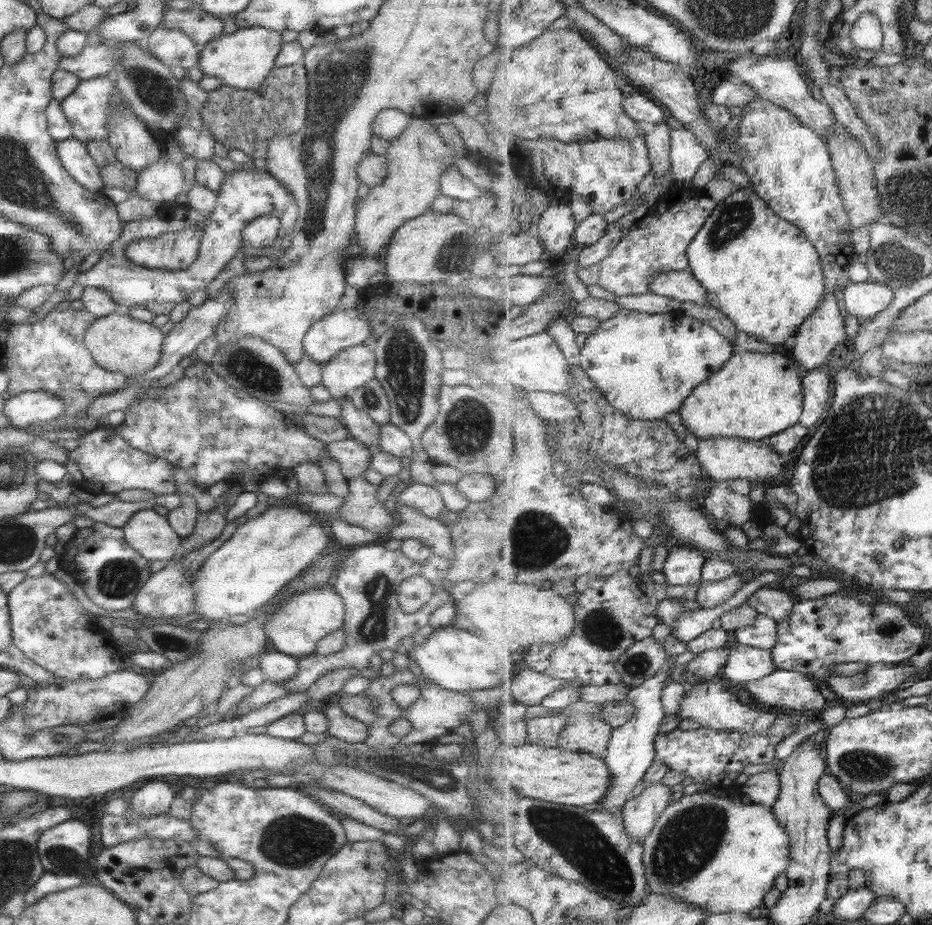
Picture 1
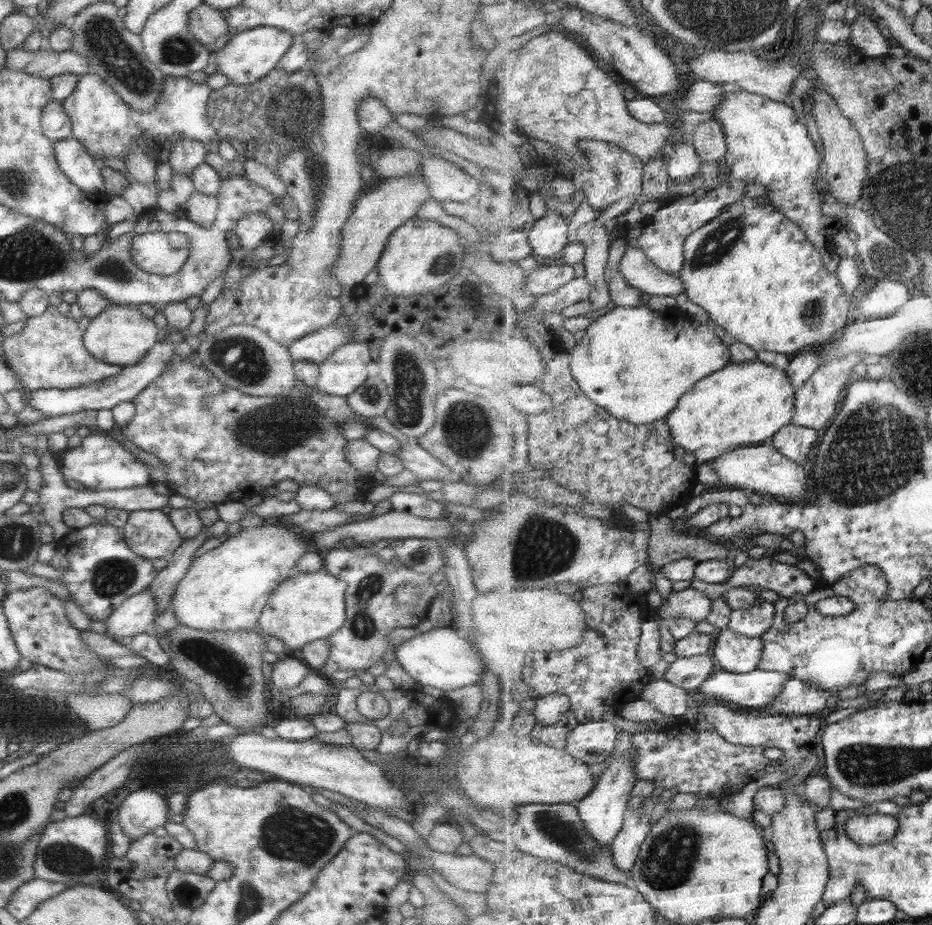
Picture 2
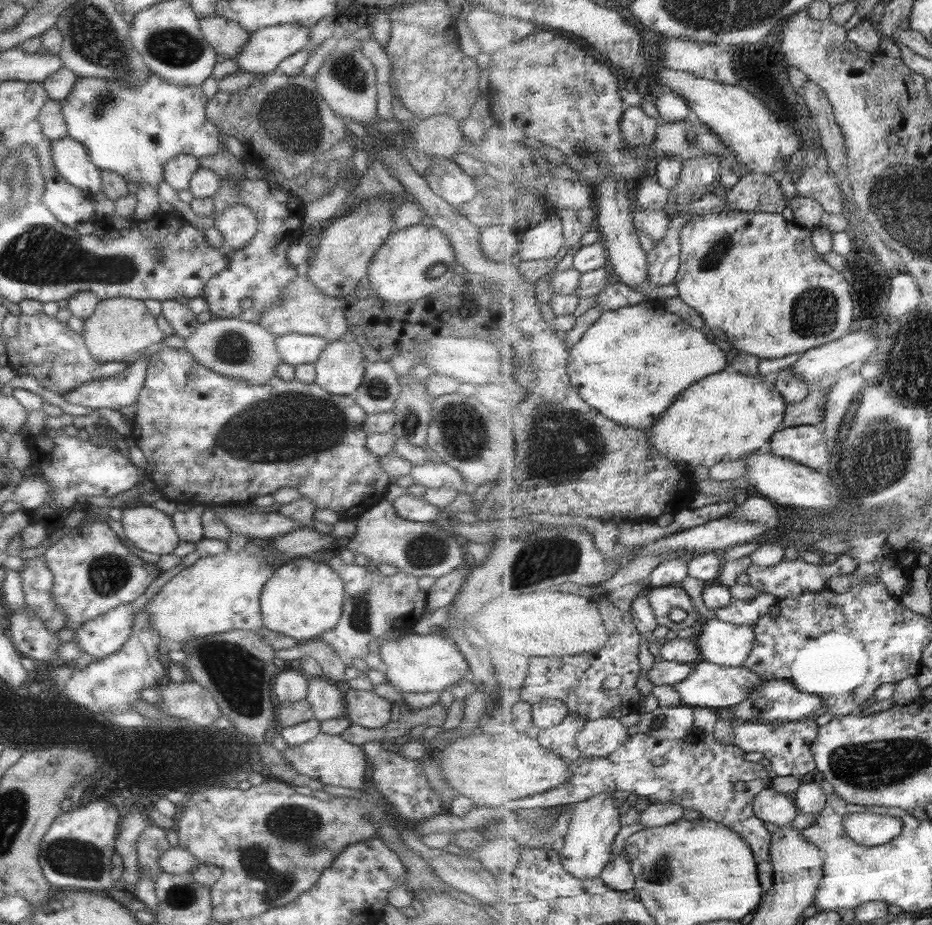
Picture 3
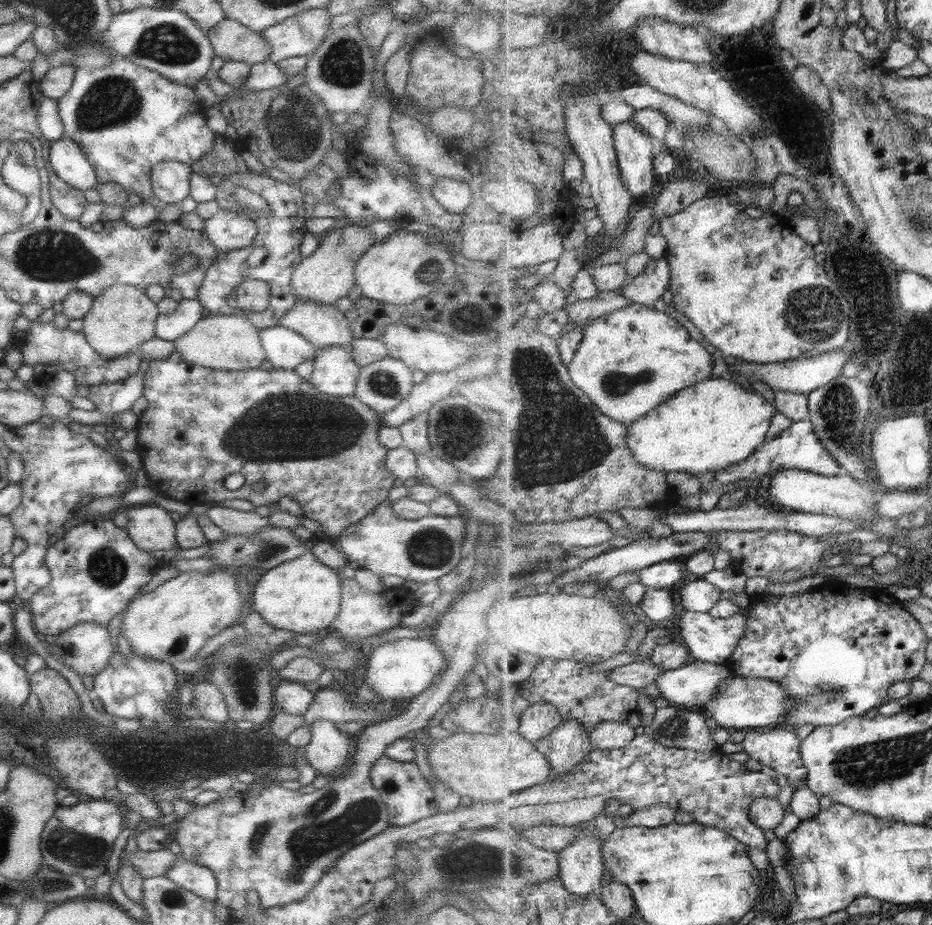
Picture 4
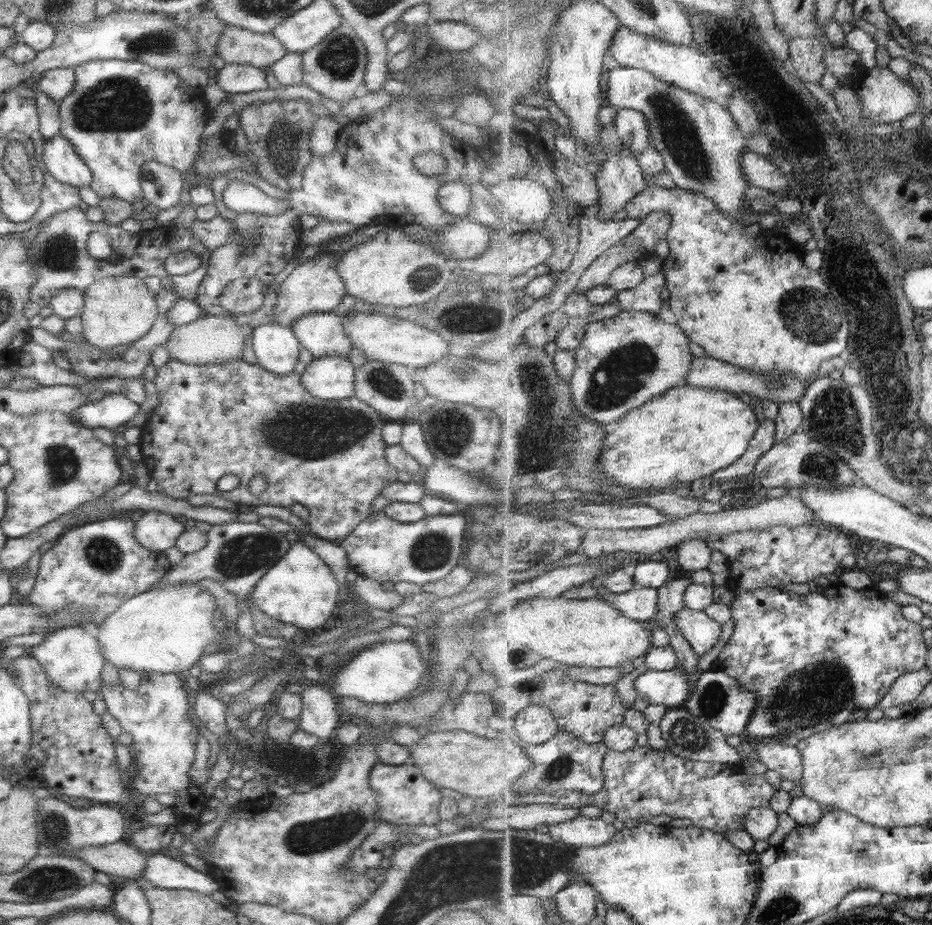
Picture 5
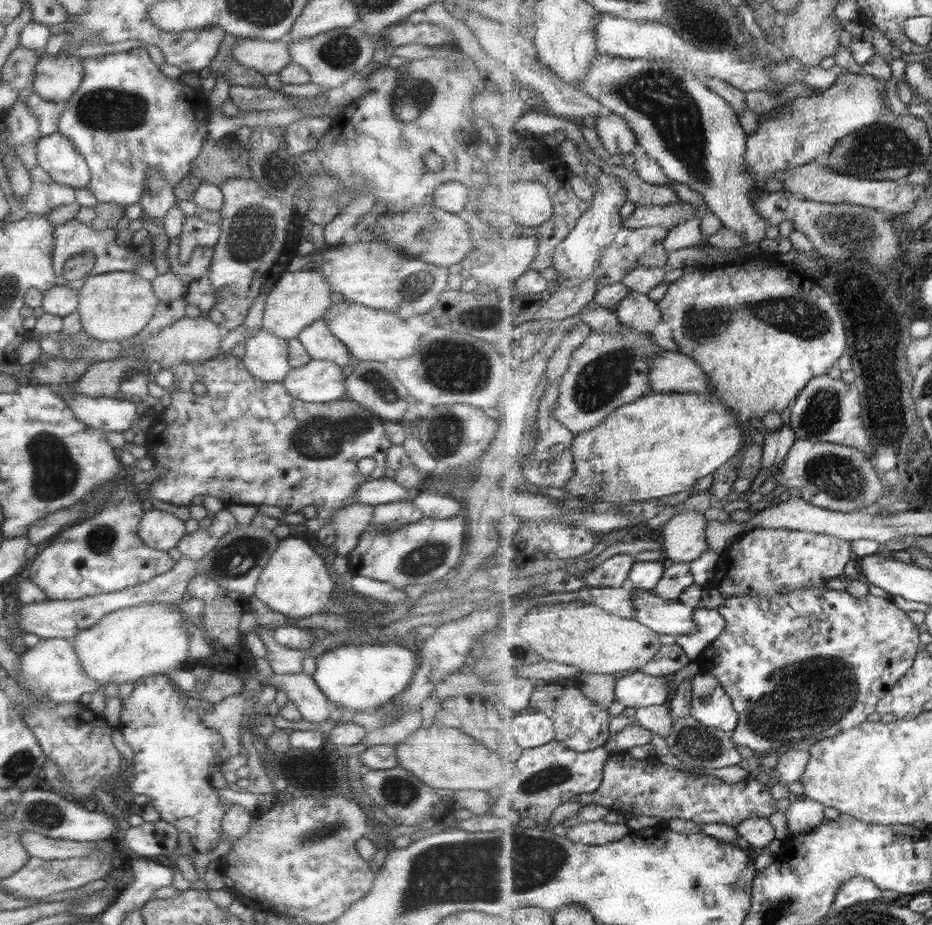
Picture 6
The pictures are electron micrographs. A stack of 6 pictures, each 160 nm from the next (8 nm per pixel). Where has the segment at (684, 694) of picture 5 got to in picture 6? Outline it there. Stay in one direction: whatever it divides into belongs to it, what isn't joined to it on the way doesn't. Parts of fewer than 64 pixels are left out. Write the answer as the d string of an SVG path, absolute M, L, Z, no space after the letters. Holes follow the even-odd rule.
M642 670L624 674L617 679L615 687L616 702L635 710L667 705L674 692L672 677L651 676Z

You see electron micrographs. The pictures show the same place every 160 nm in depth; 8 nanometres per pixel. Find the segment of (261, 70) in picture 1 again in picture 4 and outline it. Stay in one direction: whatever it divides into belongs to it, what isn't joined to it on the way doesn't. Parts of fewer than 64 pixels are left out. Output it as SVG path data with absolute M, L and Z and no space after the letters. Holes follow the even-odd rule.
M319 7L293 14L263 30L260 36L271 50L267 61L275 66L285 58L311 56L327 35L331 18L323 7Z

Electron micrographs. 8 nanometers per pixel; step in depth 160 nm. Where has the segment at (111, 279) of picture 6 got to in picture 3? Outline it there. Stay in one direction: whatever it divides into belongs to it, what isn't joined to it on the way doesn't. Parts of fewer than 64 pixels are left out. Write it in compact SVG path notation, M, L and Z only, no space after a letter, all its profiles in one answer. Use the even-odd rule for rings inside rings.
M115 297L100 300L92 313L82 321L84 345L91 358L101 363L129 363L149 345L165 337L156 325L156 317L147 312L143 301L134 298Z

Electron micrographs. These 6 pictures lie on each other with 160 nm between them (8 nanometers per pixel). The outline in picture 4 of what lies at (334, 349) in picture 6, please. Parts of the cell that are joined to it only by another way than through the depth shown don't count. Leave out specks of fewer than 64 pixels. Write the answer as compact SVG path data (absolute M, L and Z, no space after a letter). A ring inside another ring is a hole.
M308 300L294 301L294 305L277 321L276 325L285 327L303 337L314 350L321 350L327 346L341 346L347 348L354 339L348 320L334 305L317 304Z

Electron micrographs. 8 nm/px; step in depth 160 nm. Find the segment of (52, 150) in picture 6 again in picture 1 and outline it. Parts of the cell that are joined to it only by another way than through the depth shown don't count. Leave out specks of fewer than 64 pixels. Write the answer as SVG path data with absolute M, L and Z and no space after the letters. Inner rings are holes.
M74 139L59 141L56 143L56 155L65 172L81 188L94 193L103 187L98 166L83 143Z

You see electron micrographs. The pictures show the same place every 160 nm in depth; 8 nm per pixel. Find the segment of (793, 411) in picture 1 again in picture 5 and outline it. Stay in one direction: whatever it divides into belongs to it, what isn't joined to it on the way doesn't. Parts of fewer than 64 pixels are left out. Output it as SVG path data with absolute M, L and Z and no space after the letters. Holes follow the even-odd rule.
M683 384L630 410L608 427L599 457L599 469L609 477L609 485L641 488L641 492L670 491L681 483L692 483L699 478L712 476L716 471L735 464L739 456L747 452L757 428L759 420L753 407L740 400L735 392Z

